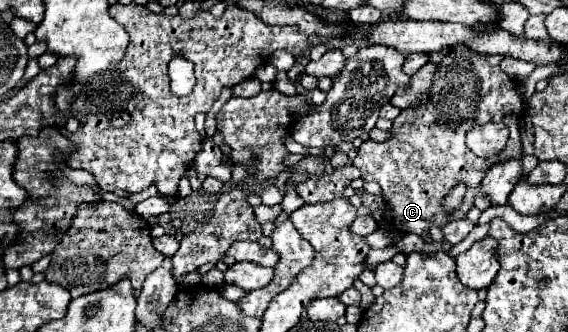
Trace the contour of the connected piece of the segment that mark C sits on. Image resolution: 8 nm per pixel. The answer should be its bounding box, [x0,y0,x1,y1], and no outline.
[352,45,526,239]

